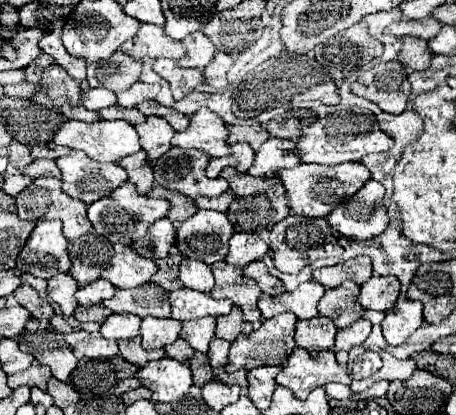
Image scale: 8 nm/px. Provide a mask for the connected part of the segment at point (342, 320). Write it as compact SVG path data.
M344 281L344 285L328 289L318 305L320 315L330 317L338 329L352 325L364 313L364 307L356 301L356 293L360 293L360 285L354 281Z

